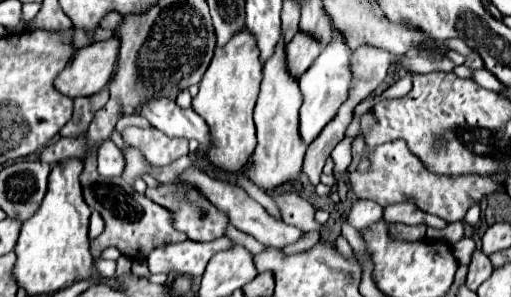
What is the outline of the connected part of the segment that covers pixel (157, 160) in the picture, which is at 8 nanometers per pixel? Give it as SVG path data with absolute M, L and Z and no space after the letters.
M129 126L121 134L127 144L143 150L145 158L153 164L171 164L177 158L189 154L185 138L169 138L157 128Z

